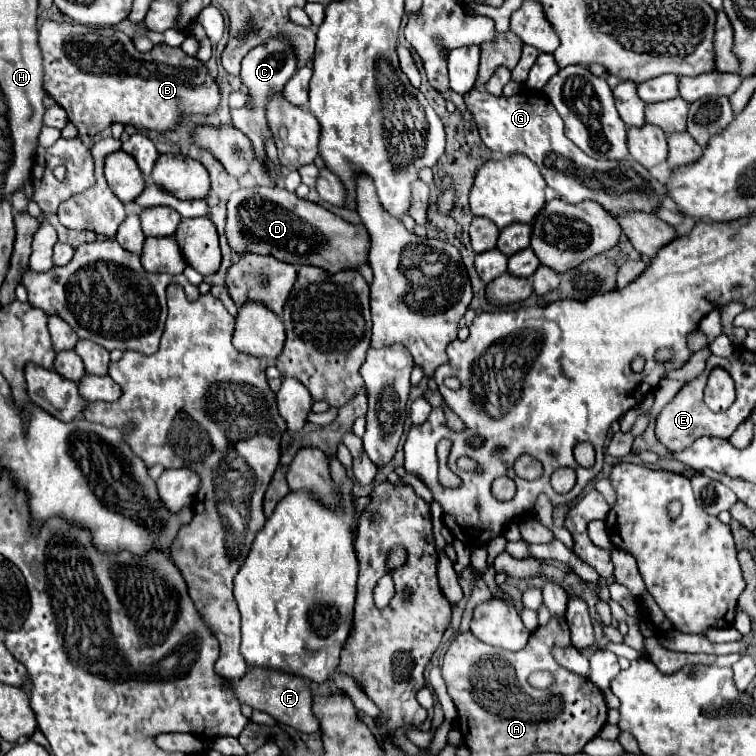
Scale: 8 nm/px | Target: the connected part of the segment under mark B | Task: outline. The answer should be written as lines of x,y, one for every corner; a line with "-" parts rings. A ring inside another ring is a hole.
45,20
39,28
39,46
45,62
45,90
47,94
65,108
69,122
73,122
81,136
95,136
107,126
121,122
139,130
165,132
177,124
179,118
191,114
209,114
219,104
219,88
209,76
207,68
193,56
187,56
181,48
155,46
151,52
139,52
131,38
111,26
85,26

